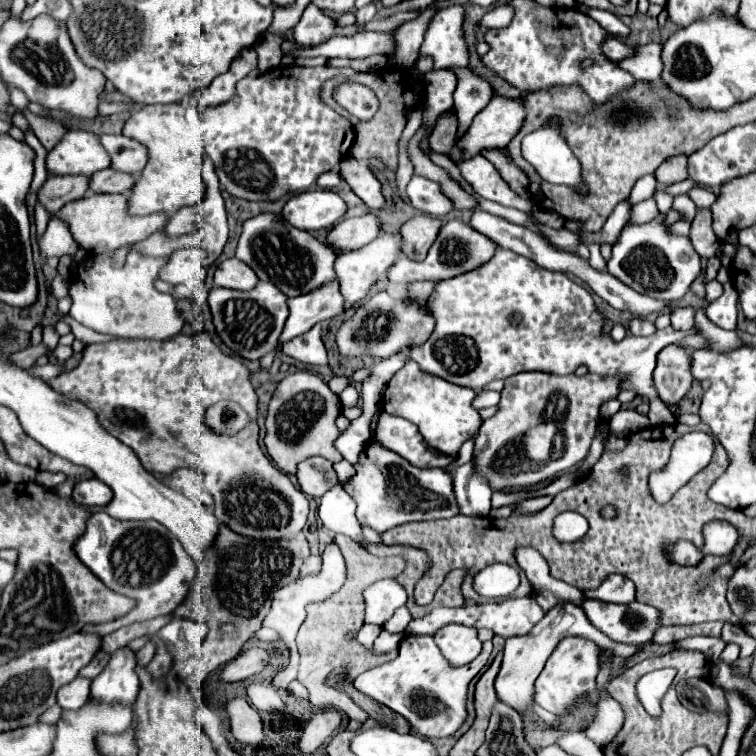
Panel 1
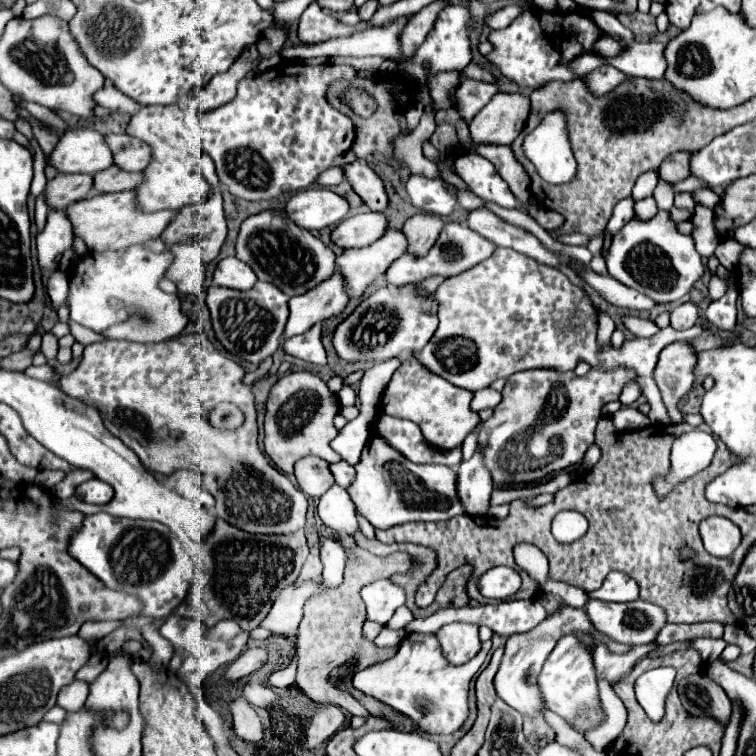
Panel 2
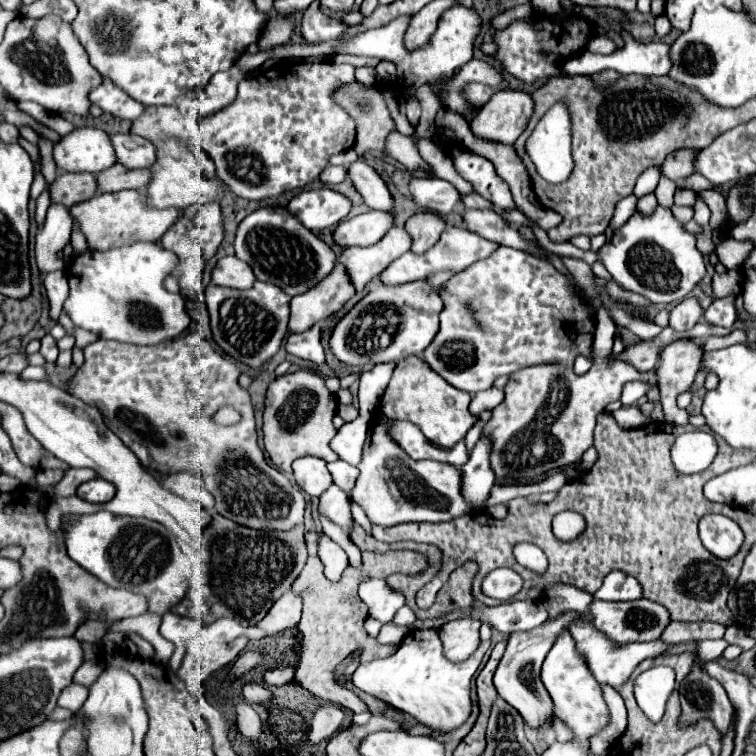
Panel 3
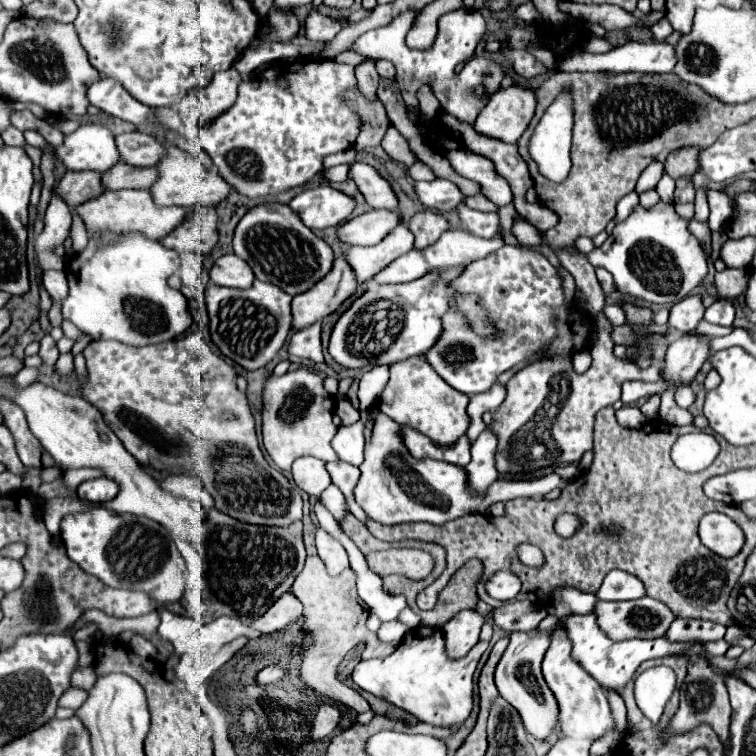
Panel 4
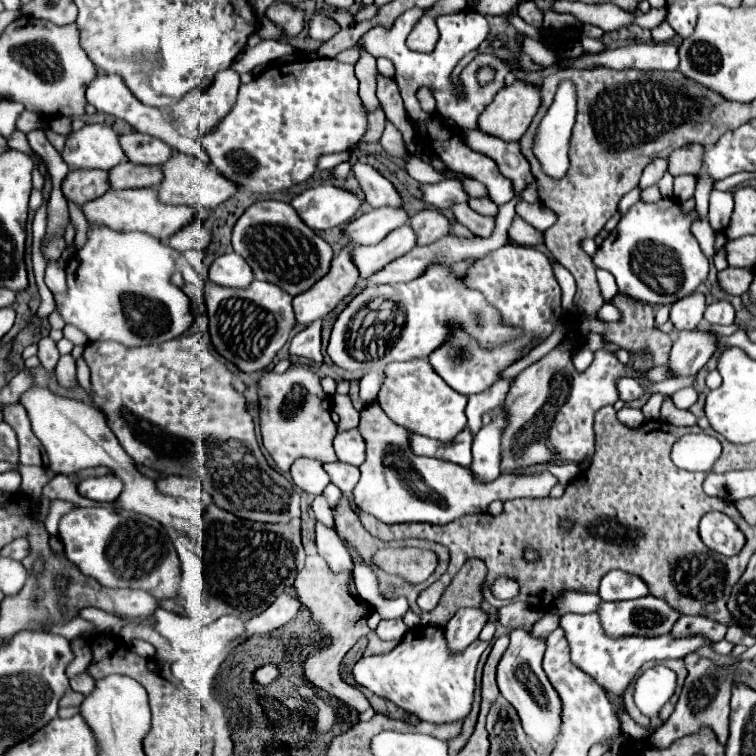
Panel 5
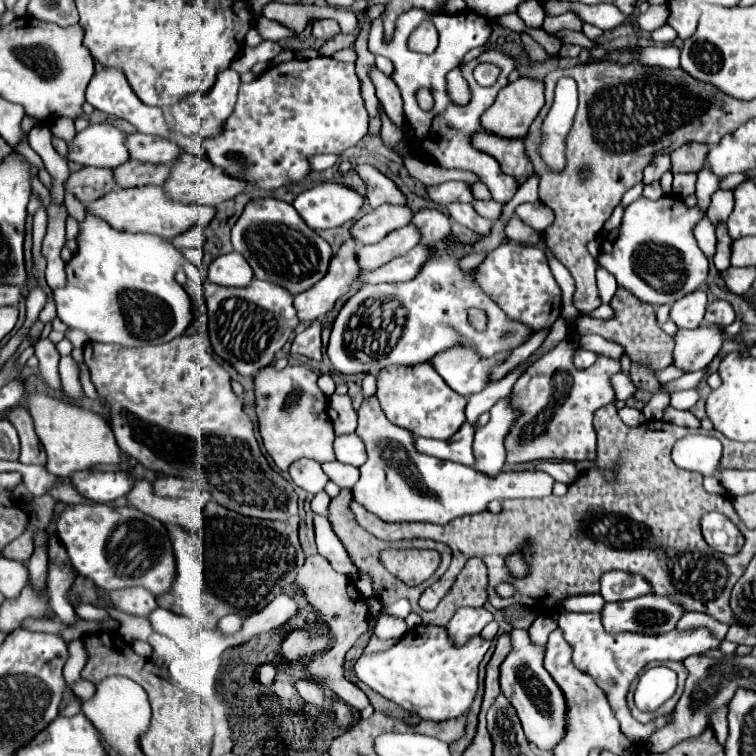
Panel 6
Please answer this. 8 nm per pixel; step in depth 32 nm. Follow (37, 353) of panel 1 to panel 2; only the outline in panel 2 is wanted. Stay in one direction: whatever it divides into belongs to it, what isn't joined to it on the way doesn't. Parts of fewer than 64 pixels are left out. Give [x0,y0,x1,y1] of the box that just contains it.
[2,348,40,370]

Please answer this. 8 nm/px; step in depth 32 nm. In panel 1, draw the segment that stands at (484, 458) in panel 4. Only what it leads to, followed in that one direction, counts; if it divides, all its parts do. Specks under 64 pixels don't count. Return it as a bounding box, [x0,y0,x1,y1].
[454,462,492,516]

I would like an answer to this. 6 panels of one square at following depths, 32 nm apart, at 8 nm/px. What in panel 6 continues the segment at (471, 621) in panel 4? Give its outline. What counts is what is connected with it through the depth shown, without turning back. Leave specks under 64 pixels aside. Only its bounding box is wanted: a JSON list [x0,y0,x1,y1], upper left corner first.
[446,608,492,646]

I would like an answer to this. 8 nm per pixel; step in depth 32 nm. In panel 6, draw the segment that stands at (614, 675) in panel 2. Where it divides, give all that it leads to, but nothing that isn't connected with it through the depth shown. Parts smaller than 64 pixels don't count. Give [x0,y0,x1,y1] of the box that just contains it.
[558,612,720,746]

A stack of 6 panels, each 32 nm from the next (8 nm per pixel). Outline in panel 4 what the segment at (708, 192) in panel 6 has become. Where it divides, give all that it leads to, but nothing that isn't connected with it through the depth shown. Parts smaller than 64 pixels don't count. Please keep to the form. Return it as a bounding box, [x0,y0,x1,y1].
[694,188,710,222]

